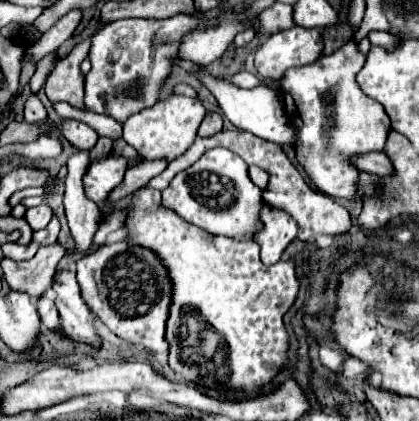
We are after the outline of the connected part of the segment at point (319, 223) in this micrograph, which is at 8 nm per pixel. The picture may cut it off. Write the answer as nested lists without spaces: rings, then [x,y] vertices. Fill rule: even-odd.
[[[221,130],[217,132],[217,136],[209,136],[209,138],[197,138],[193,142],[193,146],[179,158],[175,158],[173,162],[169,162],[169,166],[165,168],[165,172],[161,172],[159,176],[155,176],[151,182],[149,182],[149,188],[157,188],[157,190],[165,190],[169,186],[169,182],[177,176],[177,172],[189,168],[203,152],[207,152],[209,148],[213,146],[223,146],[235,154],[239,154],[249,166],[259,166],[263,168],[267,174],[269,174],[269,184],[267,188],[263,190],[263,200],[277,208],[277,210],[283,210],[287,212],[301,228],[299,232],[299,240],[303,242],[309,242],[311,238],[315,238],[317,234],[327,234],[327,236],[337,236],[337,234],[345,234],[349,232],[351,228],[351,216],[349,212],[337,204],[331,196],[323,196],[321,192],[313,190],[305,178],[299,174],[299,170],[291,164],[291,160],[285,156],[285,152],[281,150],[279,144],[273,144],[273,142],[267,142],[267,140],[261,140],[249,132],[241,132],[241,130]]]

